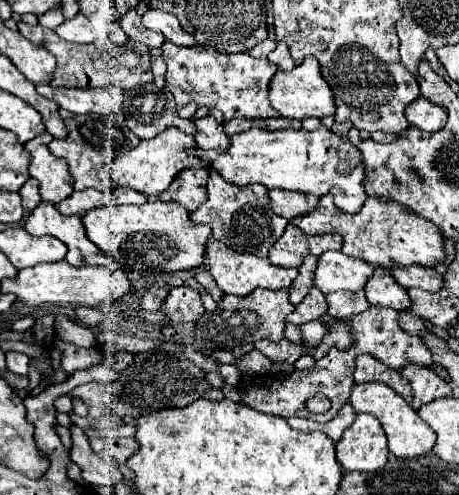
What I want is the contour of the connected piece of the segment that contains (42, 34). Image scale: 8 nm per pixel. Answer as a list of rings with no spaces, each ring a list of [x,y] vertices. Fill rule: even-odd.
[[[87,18],[87,20],[91,22],[95,36],[97,36],[95,42],[89,42],[89,44],[65,42],[53,30],[41,26],[41,24],[37,24],[37,26],[31,26],[31,24],[25,24],[25,22],[17,24],[19,32],[25,38],[29,38],[33,44],[39,44],[39,46],[51,50],[51,54],[55,54],[57,68],[55,68],[55,76],[53,76],[51,86],[59,86],[59,88],[109,88],[109,86],[117,86],[125,92],[124,87],[136,88],[141,84],[153,82],[151,56],[147,46],[133,40],[130,40],[127,46],[115,46],[115,44],[109,42],[106,27],[105,29],[98,28],[98,24],[94,24],[94,18]],[[78,56],[81,56],[81,58],[77,58]],[[117,62],[123,64],[123,66],[119,66]]]

